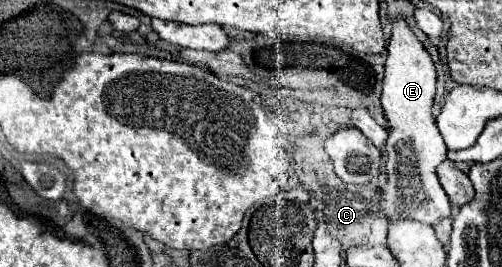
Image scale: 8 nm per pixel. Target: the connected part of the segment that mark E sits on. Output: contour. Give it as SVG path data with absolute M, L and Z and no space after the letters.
M397 19L387 43L385 79L381 93L381 105L385 109L387 123L391 125L385 149L385 169L389 183L387 189L377 195L385 217L411 217L425 223L437 223L451 217L451 203L447 199L447 193L441 189L435 173L437 165L447 159L447 147L431 115L433 97L435 65L425 47L409 31L405 21Z

